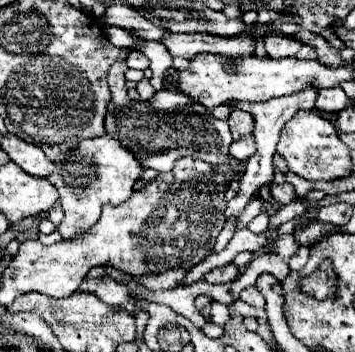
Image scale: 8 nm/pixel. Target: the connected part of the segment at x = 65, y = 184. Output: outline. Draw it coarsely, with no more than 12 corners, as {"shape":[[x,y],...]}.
{"shape":[[109,135],[81,141],[49,181],[73,241],[143,169]]}

